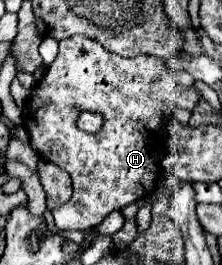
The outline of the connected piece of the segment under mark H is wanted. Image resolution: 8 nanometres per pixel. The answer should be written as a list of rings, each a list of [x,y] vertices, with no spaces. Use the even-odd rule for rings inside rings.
[[[69,36],[59,42],[59,56],[45,70],[43,78],[31,90],[31,100],[23,108],[23,124],[31,138],[31,148],[47,162],[63,168],[73,180],[73,196],[67,204],[53,210],[55,226],[59,230],[87,230],[97,226],[113,210],[121,210],[127,204],[133,204],[155,190],[157,176],[161,172],[161,144],[155,142],[155,136],[161,128],[161,122],[167,120],[169,104],[193,110],[201,94],[195,86],[181,88],[175,80],[175,74],[165,72],[163,60],[149,54],[139,54],[133,58],[123,58],[101,48],[101,44],[89,40],[87,36]],[[79,110],[103,114],[103,128],[95,134],[83,132],[77,128]]]

